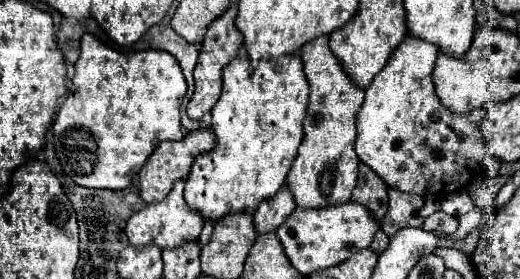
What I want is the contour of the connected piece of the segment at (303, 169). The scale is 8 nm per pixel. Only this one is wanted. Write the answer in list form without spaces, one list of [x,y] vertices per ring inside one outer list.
[[[319,36],[301,48],[301,58],[305,64],[305,76],[311,86],[305,134],[299,146],[299,154],[291,164],[287,186],[299,206],[323,208],[339,202],[349,202],[353,188],[357,184],[359,158],[355,154],[355,114],[359,112],[365,90],[355,86],[355,82],[345,72],[343,64],[329,48],[329,36]]]

